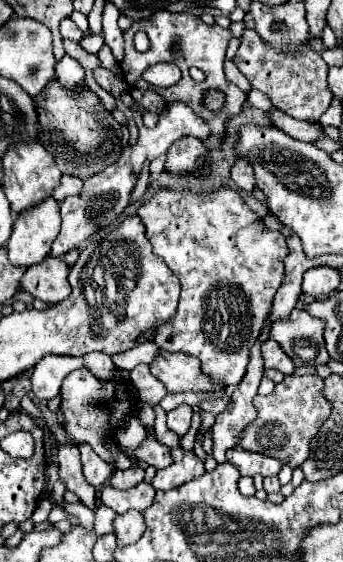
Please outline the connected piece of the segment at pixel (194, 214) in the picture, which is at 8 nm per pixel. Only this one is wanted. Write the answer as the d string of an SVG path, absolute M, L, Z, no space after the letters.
M220 188L208 196L160 190L152 196L152 200L138 208L138 216L146 226L146 238L154 246L154 252L164 258L168 268L182 284L176 316L170 320L170 324L162 324L162 328L158 328L154 342L166 352L184 352L196 356L202 366L202 374L210 376L214 384L238 384L250 362L250 346L262 332L272 298L284 280L284 258L288 254L284 236L268 230L262 218L254 214L240 194L230 188Z

